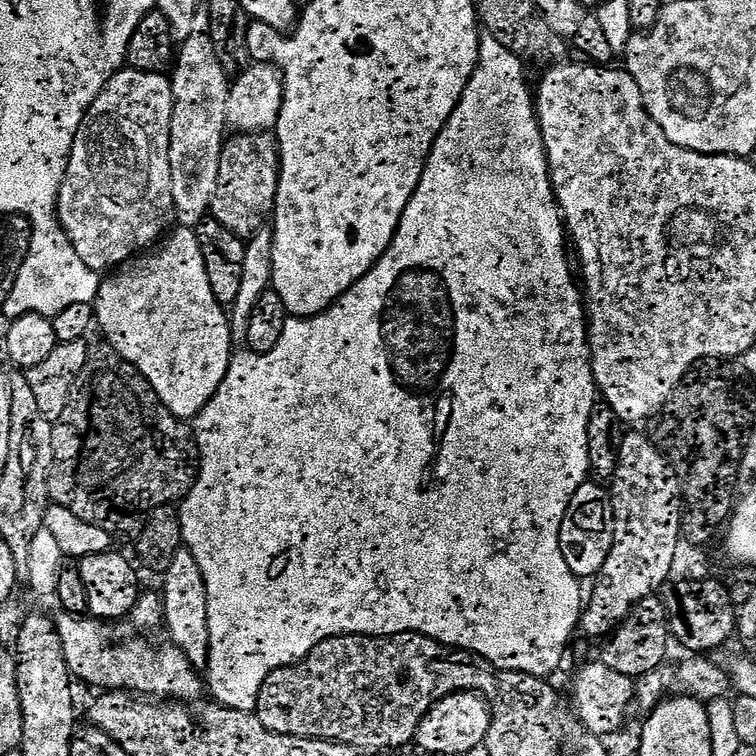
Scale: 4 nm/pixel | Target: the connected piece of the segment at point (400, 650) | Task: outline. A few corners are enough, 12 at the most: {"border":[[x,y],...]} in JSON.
{"border":[[338,636],[268,675],[278,734],[411,745],[436,703],[397,636]]}

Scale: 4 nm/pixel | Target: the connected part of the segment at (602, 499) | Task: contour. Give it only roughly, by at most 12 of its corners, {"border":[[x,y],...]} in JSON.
{"border":[[585,482],[560,527],[566,566],[602,570],[614,542],[612,493]]}

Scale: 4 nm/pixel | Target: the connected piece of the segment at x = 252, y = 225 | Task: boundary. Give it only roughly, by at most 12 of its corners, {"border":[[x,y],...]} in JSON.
{"border":[[225,143],[211,215],[249,238],[273,219],[280,145]]}

